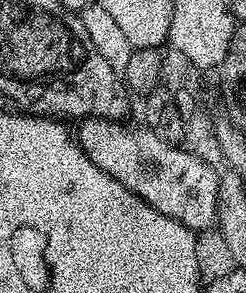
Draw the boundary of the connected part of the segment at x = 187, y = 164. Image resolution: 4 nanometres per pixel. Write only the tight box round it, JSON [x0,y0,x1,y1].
[76,118,219,233]

